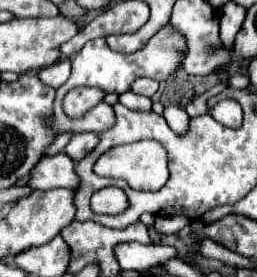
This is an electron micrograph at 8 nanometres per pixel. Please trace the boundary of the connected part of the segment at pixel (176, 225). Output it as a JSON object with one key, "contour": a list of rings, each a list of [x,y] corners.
{"contour":[[[156,216],[156,224],[154,228],[160,234],[176,234],[180,228],[184,228],[186,224],[190,224],[190,220],[186,220],[184,216]]]}

